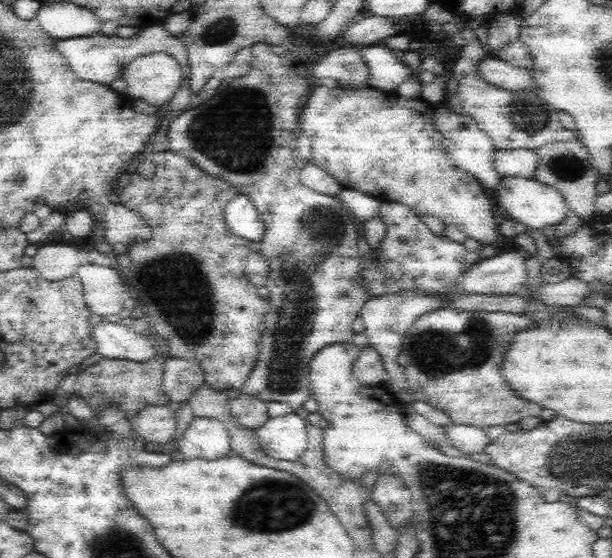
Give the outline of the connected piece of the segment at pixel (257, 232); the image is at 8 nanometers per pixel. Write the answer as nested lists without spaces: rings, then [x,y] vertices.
[[[237,193],[232,197],[226,205],[224,217],[232,235],[249,242],[262,239],[265,227],[256,206],[248,196]]]

